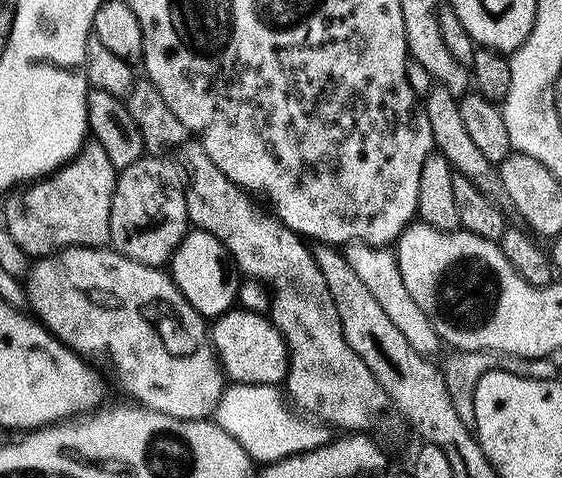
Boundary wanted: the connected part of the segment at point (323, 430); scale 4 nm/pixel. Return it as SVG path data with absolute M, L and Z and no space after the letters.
M228 384L219 401L217 423L252 455L290 455L326 445L329 440L328 426L300 415L284 400L281 393L279 398L278 392L280 390L273 385Z

